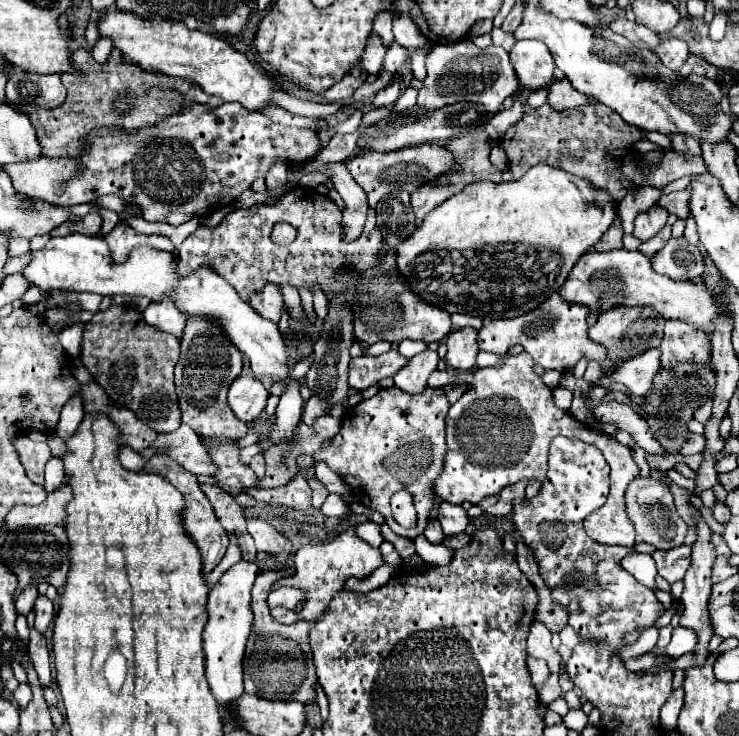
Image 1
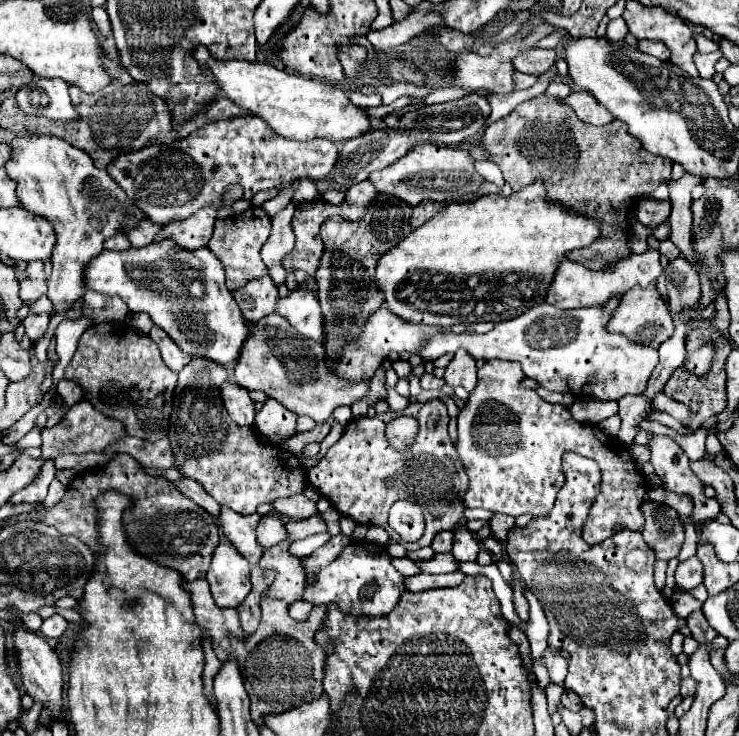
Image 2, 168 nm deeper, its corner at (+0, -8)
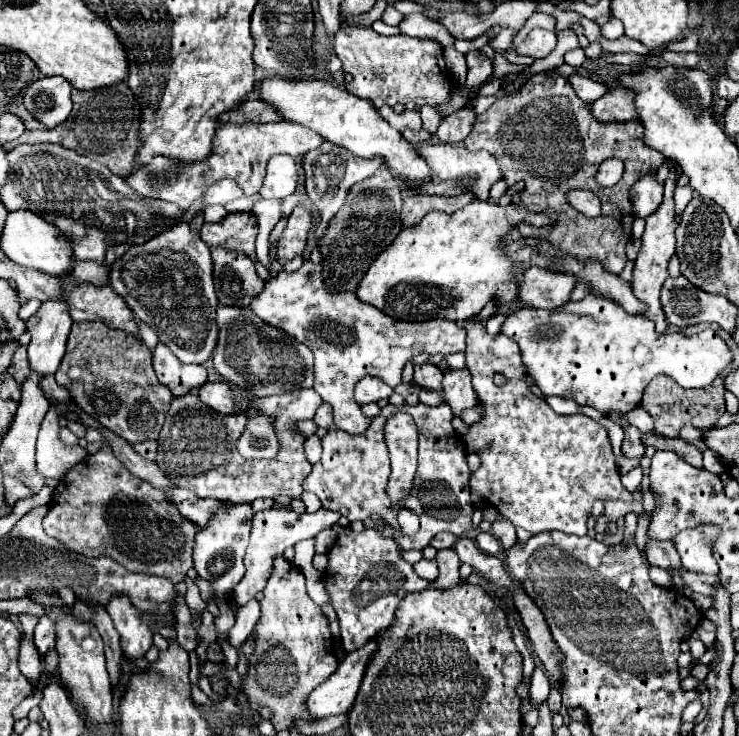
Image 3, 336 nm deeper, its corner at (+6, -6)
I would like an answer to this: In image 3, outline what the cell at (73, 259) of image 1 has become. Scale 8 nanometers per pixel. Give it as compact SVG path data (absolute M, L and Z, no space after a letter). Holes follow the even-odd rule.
M181 223L141 245L131 245L131 249L123 257L115 259L115 263L109 267L109 287L125 299L133 315L139 321L147 323L157 333L159 341L165 343L179 357L181 363L205 363L213 357L213 351L217 347L219 325L215 315L219 299L215 295L211 259L211 251L201 241L199 233L191 231L189 223Z

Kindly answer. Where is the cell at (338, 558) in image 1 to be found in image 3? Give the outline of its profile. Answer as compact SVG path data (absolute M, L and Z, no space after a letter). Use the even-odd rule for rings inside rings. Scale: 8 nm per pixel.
M349 529L341 533L327 557L329 565L325 571L325 589L337 611L341 623L341 645L347 653L363 647L381 627L389 627L397 603L407 593L423 591L429 585L413 571L411 563L399 557L397 543L379 535L375 529L365 529L361 533ZM365 539L369 539L369 545Z

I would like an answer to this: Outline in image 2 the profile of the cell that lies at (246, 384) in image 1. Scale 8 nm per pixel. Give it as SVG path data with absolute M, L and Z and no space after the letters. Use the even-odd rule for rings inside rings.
M227 381L221 385L221 399L223 405L227 409L227 413L231 415L231 419L237 425L253 425L255 419L255 403L249 397L249 391L239 387L233 381Z

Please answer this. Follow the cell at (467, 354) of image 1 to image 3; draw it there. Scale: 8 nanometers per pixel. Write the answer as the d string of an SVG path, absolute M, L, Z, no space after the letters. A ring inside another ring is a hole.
M445 369L443 389L445 401L451 405L455 415L459 415L467 407L477 405L477 395L471 387L471 375L467 369Z

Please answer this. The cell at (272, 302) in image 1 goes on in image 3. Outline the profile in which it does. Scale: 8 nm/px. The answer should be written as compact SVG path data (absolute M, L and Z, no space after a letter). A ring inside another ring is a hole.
M229 251L211 253L219 303L229 307L249 307L265 287L265 281L255 273L253 261L247 255L229 255Z

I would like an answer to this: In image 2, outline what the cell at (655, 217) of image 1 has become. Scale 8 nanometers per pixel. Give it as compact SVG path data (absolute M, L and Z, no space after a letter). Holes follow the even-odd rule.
M643 197L635 208L635 215L638 221L647 227L661 225L671 213L669 201L659 201L655 197Z

